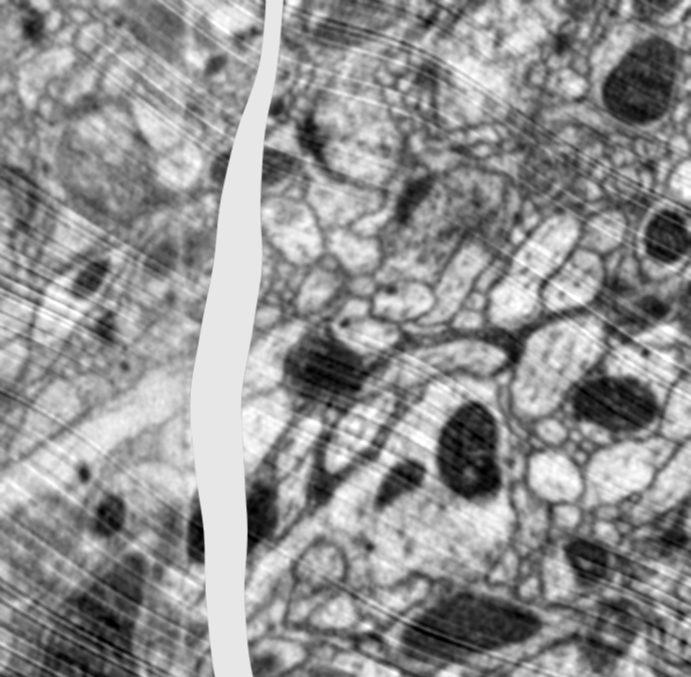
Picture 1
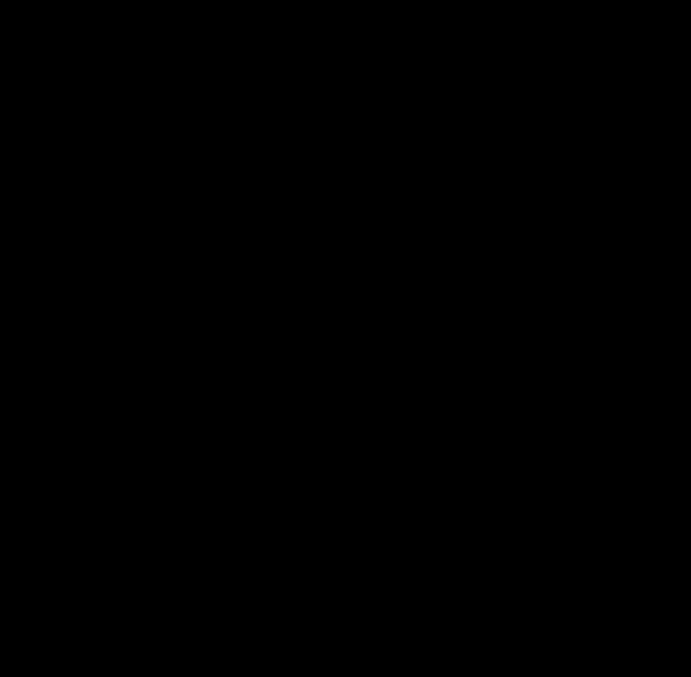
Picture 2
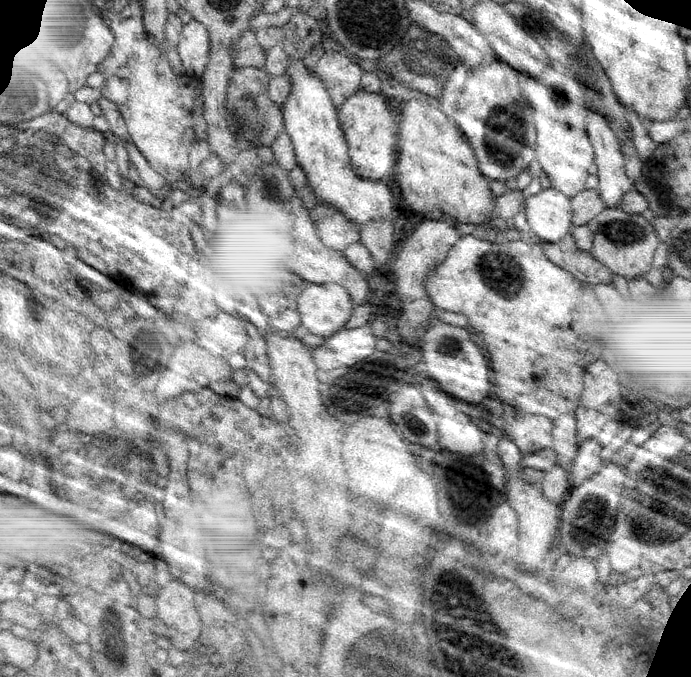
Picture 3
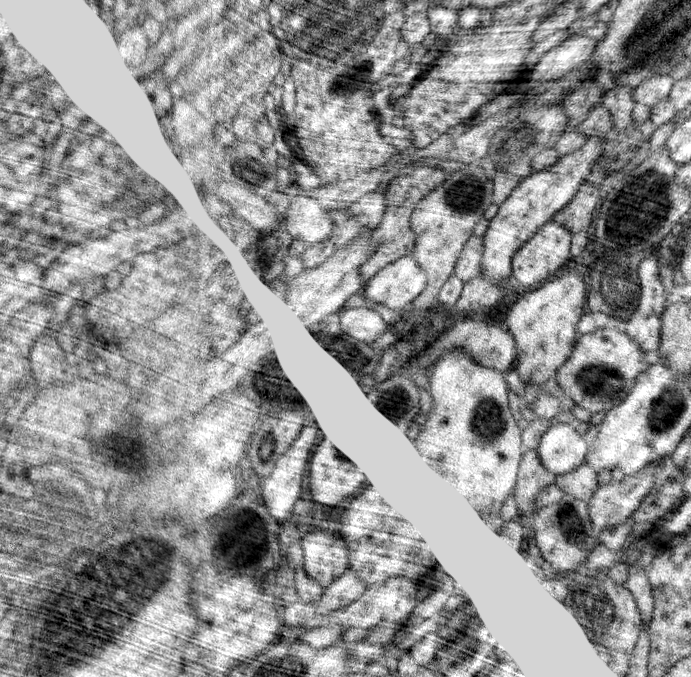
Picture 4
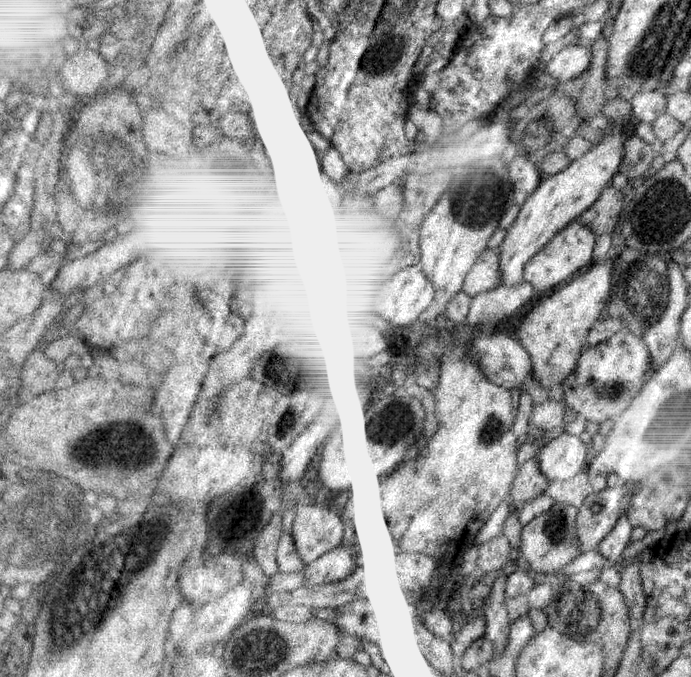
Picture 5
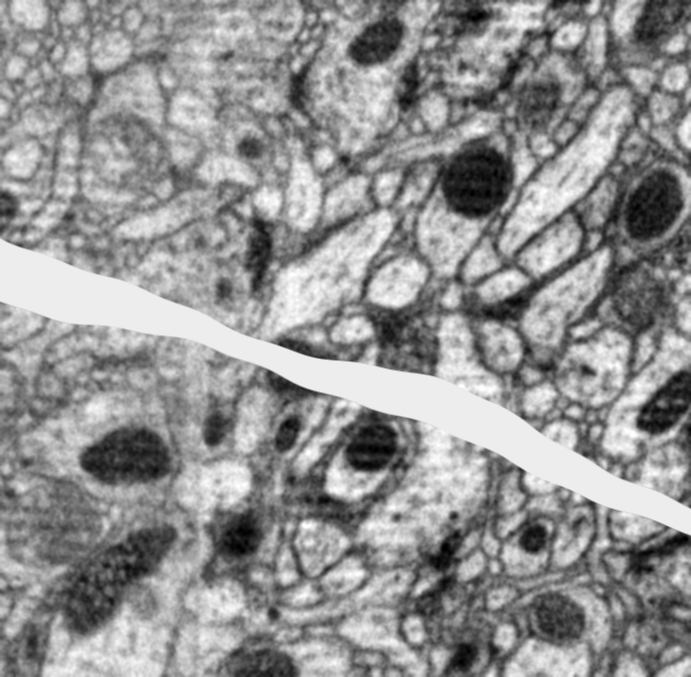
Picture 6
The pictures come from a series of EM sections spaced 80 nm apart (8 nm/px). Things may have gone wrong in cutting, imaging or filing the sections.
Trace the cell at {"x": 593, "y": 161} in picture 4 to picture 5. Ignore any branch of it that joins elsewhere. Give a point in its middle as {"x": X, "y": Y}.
{"x": 563, "y": 197}

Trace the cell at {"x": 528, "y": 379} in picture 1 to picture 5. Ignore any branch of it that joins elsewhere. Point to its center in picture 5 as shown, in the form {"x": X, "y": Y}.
{"x": 555, "y": 334}

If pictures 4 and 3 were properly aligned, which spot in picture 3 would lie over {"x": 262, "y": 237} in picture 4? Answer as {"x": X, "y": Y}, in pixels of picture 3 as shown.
{"x": 207, "y": 384}

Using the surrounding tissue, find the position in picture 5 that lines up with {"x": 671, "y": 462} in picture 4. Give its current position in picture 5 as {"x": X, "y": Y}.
{"x": 669, "y": 472}

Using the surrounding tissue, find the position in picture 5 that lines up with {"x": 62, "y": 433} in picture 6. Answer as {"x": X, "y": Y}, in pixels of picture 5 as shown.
{"x": 45, "y": 422}

